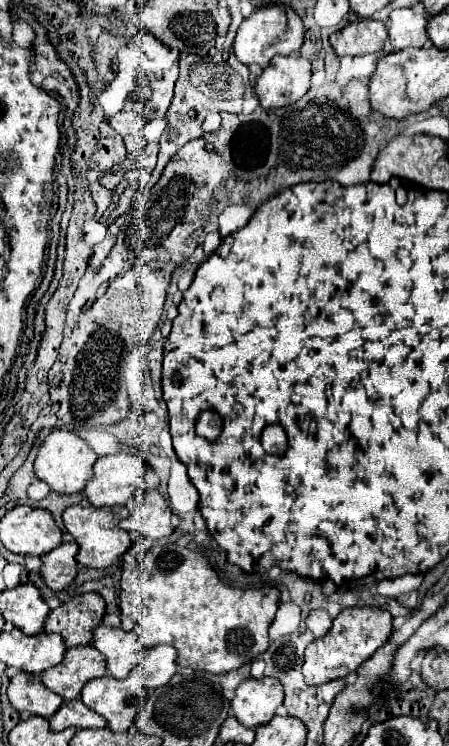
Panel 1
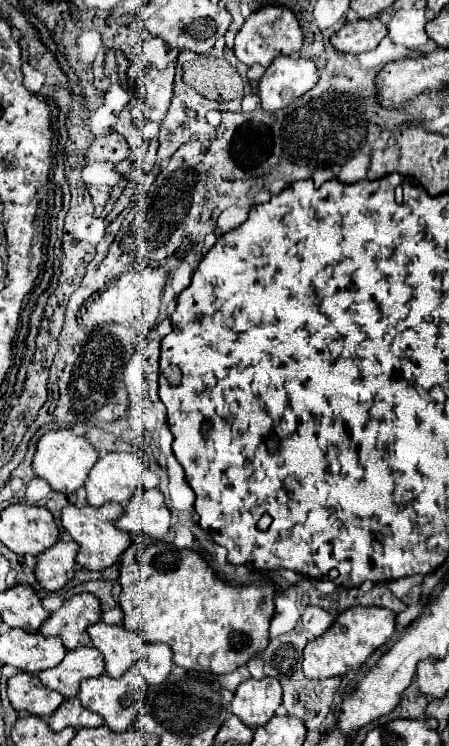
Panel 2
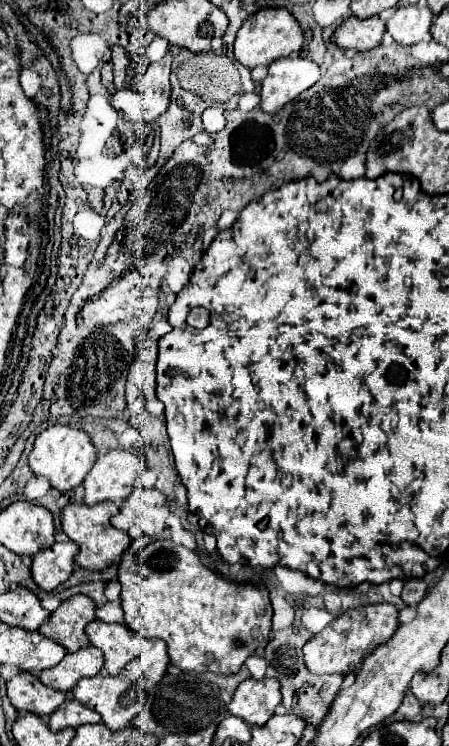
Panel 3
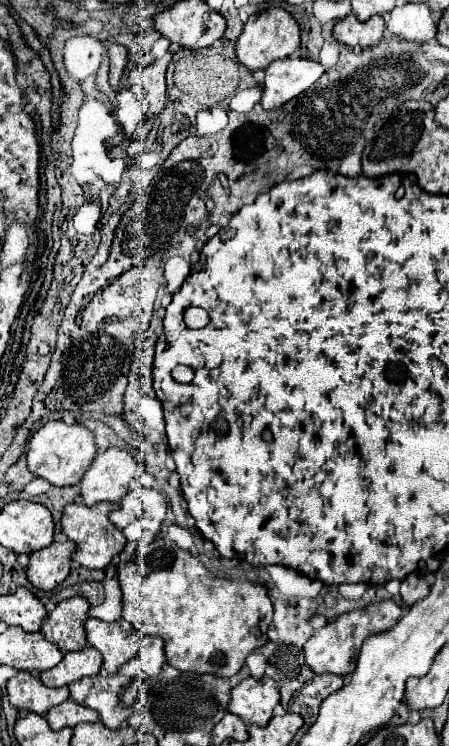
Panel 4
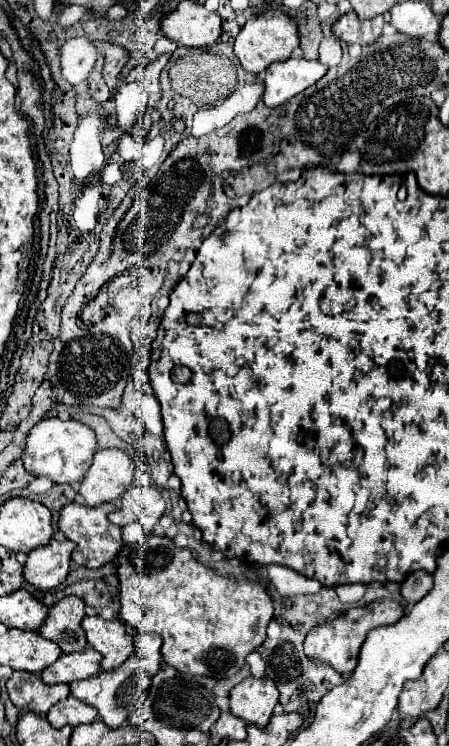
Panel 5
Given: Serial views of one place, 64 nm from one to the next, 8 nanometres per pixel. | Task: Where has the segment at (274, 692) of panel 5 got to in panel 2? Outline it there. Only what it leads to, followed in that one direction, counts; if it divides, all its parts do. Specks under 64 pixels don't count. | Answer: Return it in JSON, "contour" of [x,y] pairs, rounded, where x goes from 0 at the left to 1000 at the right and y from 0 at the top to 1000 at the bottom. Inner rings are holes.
{"contour":[[[615,909],[548,912],[530,920],[517,936],[517,957],[526,957],[557,976],[592,971],[615,949],[628,944],[628,922]]]}

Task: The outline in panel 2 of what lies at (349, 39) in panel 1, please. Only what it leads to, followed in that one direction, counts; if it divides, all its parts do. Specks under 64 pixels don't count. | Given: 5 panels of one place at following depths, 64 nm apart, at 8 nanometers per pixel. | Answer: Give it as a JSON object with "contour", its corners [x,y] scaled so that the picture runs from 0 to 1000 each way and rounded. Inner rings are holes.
{"contour":[[[842,24],[788,27],[771,29],[739,51],[739,62],[766,72],[802,72],[815,67],[833,67],[846,54],[860,48],[860,35]]]}

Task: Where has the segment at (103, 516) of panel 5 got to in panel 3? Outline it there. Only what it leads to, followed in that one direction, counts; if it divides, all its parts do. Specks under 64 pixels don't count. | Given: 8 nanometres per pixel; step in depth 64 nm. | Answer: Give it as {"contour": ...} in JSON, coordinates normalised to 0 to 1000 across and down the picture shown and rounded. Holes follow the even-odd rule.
{"contour":[[[223,673],[214,678],[151,676],[138,684],[138,710],[156,724],[165,724],[178,732],[178,740],[165,748],[174,759],[192,764],[232,764],[267,751],[272,740],[290,729],[290,718],[245,702],[245,694],[258,686],[263,686],[263,678],[254,673]]]}

